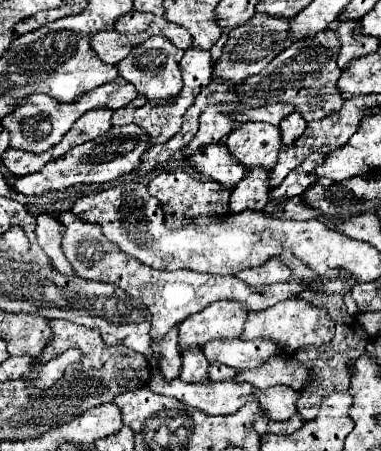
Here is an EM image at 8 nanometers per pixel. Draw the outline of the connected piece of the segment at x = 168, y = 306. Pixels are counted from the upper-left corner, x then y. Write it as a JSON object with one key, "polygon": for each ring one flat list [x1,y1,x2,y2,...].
{"polygon":[[71,211,61,213,57,219,63,225,63,241,61,241,63,253,67,255,69,263,73,265,77,275,83,279,89,279,89,281,103,281,103,283,117,285,123,291,127,291,127,295,141,297,153,315,150,329,153,339,165,337,165,333,171,327,175,327,189,315,203,311,207,305,211,305,219,299,239,301,239,303,247,305,249,311,263,311,267,307,273,307,279,301,291,299,293,295,299,295,301,291,313,287,313,283,305,283,305,279,297,279,297,277,291,277,289,281,283,281,283,283,253,289,247,283,243,283,239,277,233,277,233,275,221,277,221,275,207,275,207,273,195,273,195,271,185,271,185,269,159,271,149,265,137,263,133,257,125,255,119,247,115,247,113,243,109,243,109,239,105,239,105,235,101,233,101,227,97,227,95,223,85,223]]}

